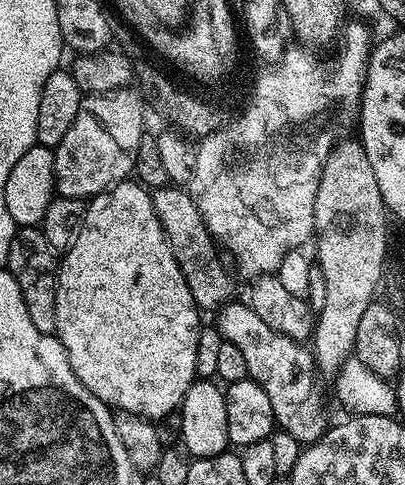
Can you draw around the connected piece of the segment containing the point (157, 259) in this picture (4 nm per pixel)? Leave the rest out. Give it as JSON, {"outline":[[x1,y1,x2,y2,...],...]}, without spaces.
{"outline":[[124,181,86,204,77,241,73,241,59,264,55,288,55,335,65,349,77,381,108,409,127,411,152,421,166,420,167,414,182,404,185,393,197,379,195,362,201,311,195,306,189,285,185,285,185,277,173,257,161,221,157,221,148,188,138,181]]}

